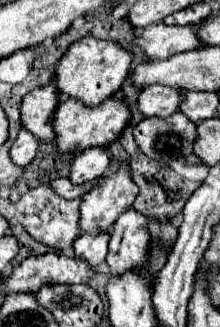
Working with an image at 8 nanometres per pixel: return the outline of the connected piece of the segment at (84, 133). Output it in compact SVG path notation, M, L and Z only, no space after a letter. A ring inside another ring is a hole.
M109 97L101 105L95 105L95 107L87 107L79 103L77 99L65 99L63 103L57 105L55 115L53 115L55 149L59 153L75 153L75 151L83 151L95 145L109 145L121 137L121 131L129 119L131 119L129 107L115 97Z

